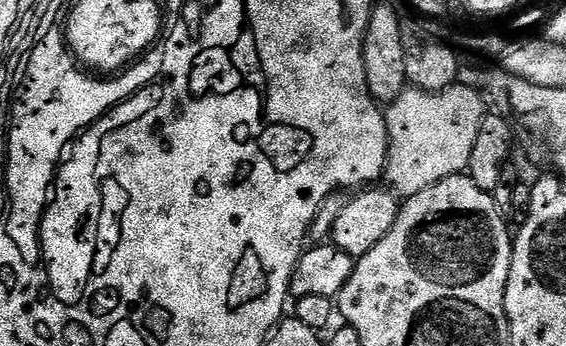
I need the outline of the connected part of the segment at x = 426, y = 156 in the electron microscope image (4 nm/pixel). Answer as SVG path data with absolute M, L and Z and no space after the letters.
M410 86L388 105L384 115L390 148L386 152L384 179L399 197L415 196L444 178L469 169L476 130L480 130L482 117L488 112L480 93L465 86L445 88L442 92L422 92Z

